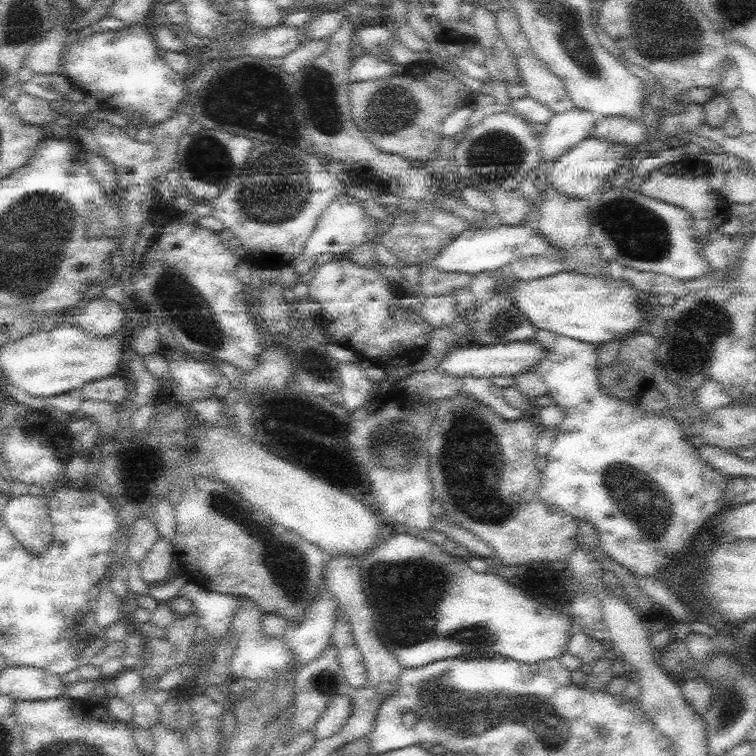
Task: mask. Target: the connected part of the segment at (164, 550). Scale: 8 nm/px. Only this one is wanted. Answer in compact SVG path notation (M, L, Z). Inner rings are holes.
M163 536L157 538L157 542L153 542L153 546L149 548L149 554L145 554L145 558L141 562L137 562L141 578L149 584L155 586L157 582L167 580L167 574L171 572L171 562L175 560L173 556L173 544L169 540L165 540Z

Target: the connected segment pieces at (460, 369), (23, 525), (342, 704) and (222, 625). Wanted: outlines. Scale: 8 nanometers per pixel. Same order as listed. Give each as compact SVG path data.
M513 342L513 344L503 344L503 346L485 346L485 348L477 348L477 346L469 346L469 344L461 344L457 346L457 350L447 352L447 356L443 356L435 366L435 370L441 370L443 374L451 376L451 378L517 378L523 372L527 372L533 364L537 364L541 358L545 358L545 346L541 344L533 344L533 342Z
M9 496L1 508L3 520L13 536L31 552L43 554L51 546L53 524L47 508L47 496Z
M345 694L345 696L337 696L329 702L329 706L325 708L325 714L317 720L317 724L311 730L311 736L313 736L315 744L319 744L319 740L335 736L347 724L349 712L351 712L349 698L351 696Z
M185 582L177 594L187 596L195 602L195 614L199 624L207 632L207 638L223 636L227 632L231 616L237 610L239 598L235 598L233 594L207 590L195 582Z

